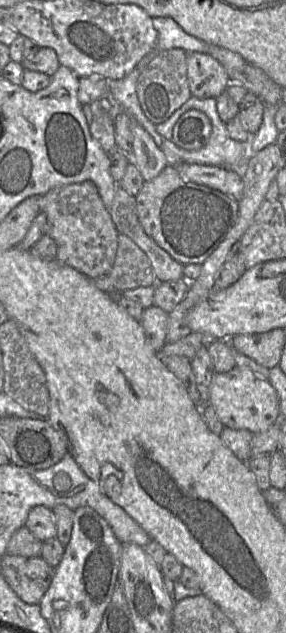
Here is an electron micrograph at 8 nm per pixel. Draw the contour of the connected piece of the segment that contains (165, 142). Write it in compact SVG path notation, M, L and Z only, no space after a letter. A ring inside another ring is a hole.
M192 95L180 108L178 108L170 116L170 118L168 118L165 122L156 125L157 133L162 138L165 138L161 142L161 149L165 153L165 155L167 156L170 165L177 165L177 164L182 163L182 162L195 163L195 164L200 164L200 165L216 165L216 166L224 167L226 169L234 170L239 175L241 175L243 177L245 165L256 154L256 153L253 153L251 151L251 139L255 134L253 134L251 136L249 142L247 142L247 143L242 143L242 142L239 142L239 141L232 139L228 133L228 130L227 130L227 124L228 123L223 122L218 115L217 108L216 108L216 101L217 101L216 99L217 98L198 98L198 97L194 97ZM190 109L200 110L208 116L208 118L210 119L211 124L212 124L212 133L211 133L211 136L209 138L209 141L207 142L207 144L203 148L201 148L199 150L193 150L193 151L191 151L191 153L187 153L187 152L176 149L175 146L172 144L172 142L170 142L170 140L172 140L173 129L174 129L176 122L179 120L179 118L184 113L186 113Z

